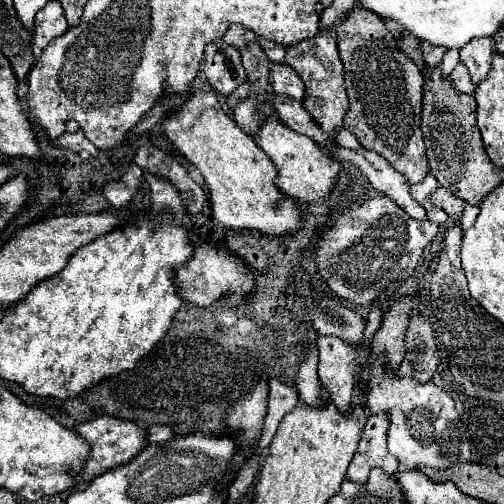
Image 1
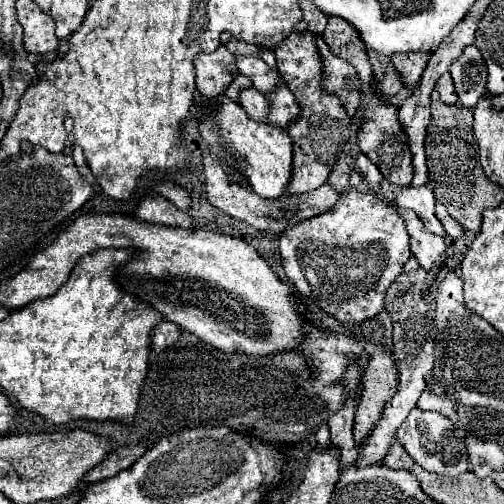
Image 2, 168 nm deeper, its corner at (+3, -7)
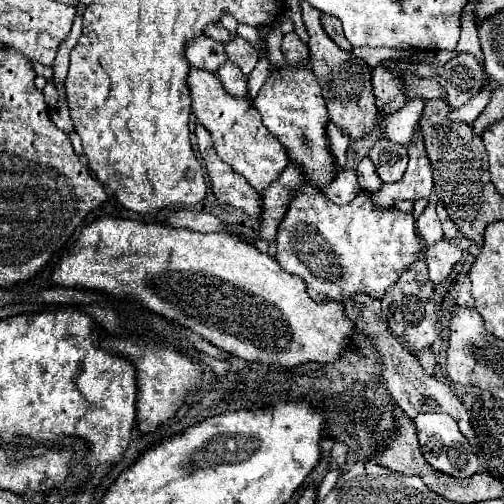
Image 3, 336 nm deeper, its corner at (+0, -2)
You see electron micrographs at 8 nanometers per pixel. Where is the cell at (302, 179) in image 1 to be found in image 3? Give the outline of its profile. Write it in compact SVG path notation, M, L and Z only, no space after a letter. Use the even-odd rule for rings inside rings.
M190 68L186 84L192 96L192 114L212 134L212 142L218 156L226 164L230 164L234 172L244 176L256 192L268 188L282 174L282 170L288 166L290 160L284 146L262 124L260 112L248 100L230 96L220 84L216 74Z

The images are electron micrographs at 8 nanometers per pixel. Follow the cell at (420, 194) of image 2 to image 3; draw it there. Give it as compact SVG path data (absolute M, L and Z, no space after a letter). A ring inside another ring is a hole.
M430 202L416 221L416 229L426 247L431 247L442 240L443 230L441 222L436 218L436 206Z

